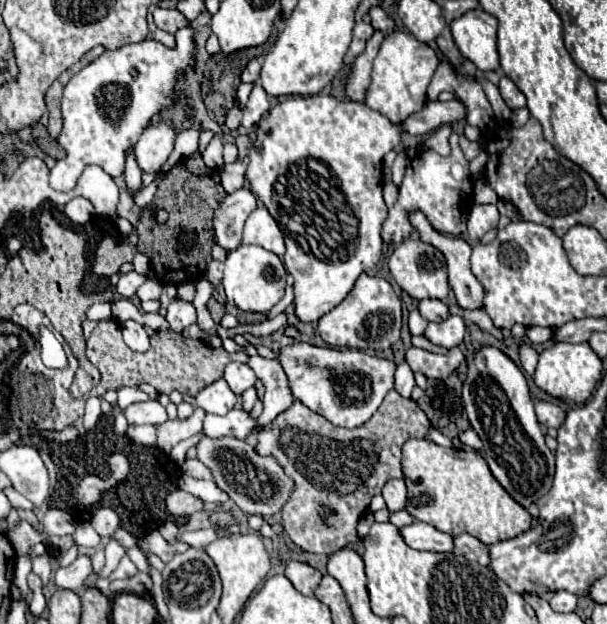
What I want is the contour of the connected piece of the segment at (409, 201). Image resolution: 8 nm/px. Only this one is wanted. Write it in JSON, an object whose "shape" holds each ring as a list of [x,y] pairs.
{"shape":[[[451,135],[451,155],[441,157],[435,151],[421,151],[419,157],[415,157],[403,178],[403,187],[398,190],[398,199],[395,205],[388,210],[388,216],[383,223],[383,241],[385,243],[401,243],[409,235],[415,232],[415,228],[409,222],[409,213],[413,209],[423,211],[429,219],[429,223],[439,231],[447,235],[461,235],[465,231],[467,221],[467,209],[469,209],[469,195],[467,201],[461,199],[461,187],[469,187],[467,193],[471,193],[471,173],[469,173],[469,161],[463,157],[463,151],[459,147],[459,137]]]}

